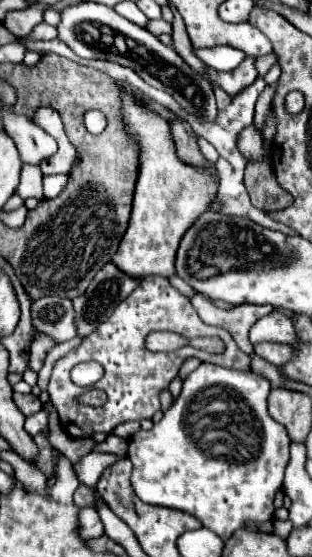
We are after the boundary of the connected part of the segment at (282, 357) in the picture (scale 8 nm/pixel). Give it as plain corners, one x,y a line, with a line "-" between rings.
262,343
262,345
254,347
254,351
274,365
286,365
294,357
296,347
284,345
284,343

